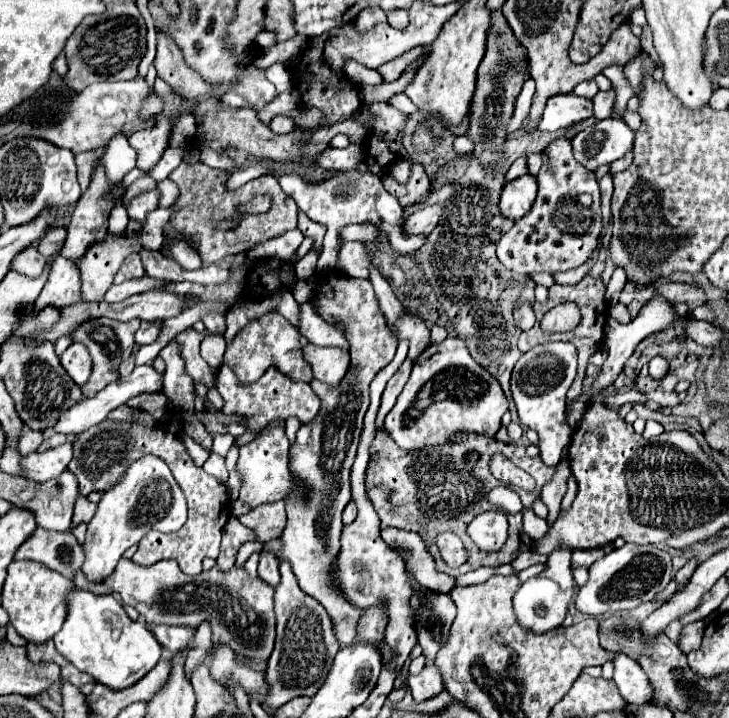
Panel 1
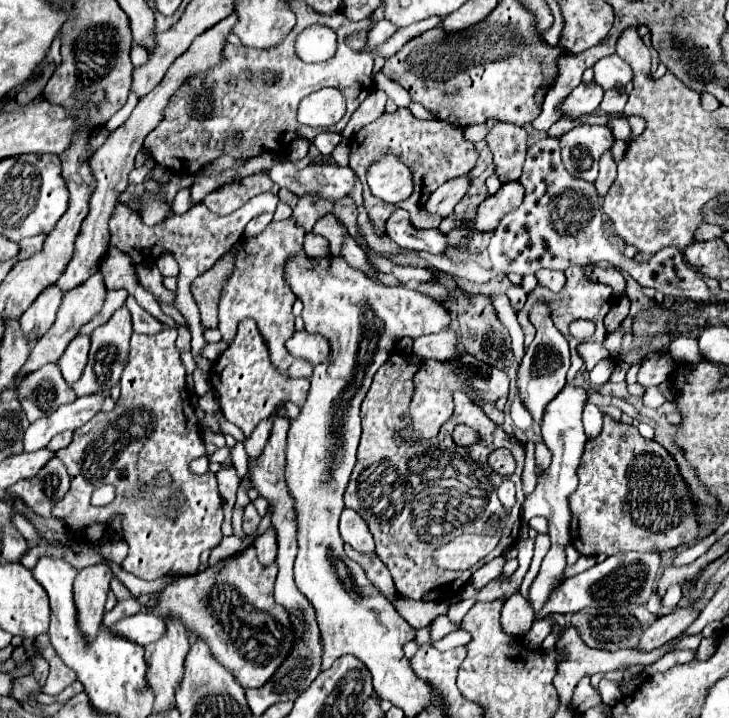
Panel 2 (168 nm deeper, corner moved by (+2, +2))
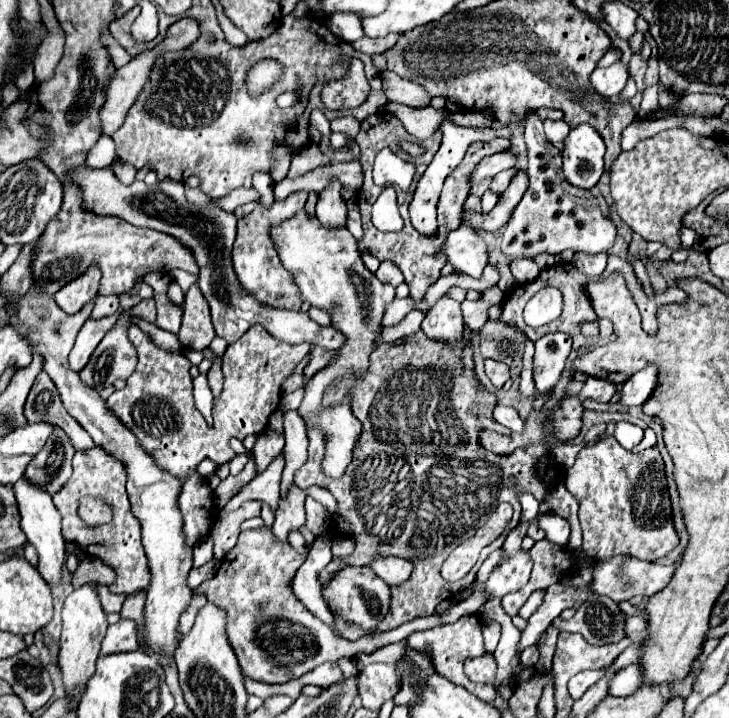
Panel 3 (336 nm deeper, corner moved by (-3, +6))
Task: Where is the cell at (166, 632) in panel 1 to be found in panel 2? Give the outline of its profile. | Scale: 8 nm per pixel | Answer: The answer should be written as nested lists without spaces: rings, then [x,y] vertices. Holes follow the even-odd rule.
[[[142,610],[136,616],[124,618],[118,624],[114,624],[112,630],[120,632],[120,636],[128,636],[128,640],[132,640],[136,644],[148,646],[164,636],[166,624],[158,616],[152,616],[150,612]]]

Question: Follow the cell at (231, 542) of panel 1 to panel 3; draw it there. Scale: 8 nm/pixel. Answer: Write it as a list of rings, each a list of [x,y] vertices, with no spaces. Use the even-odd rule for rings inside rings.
[[[265,430],[265,432],[261,432],[261,434],[257,436],[255,448],[253,448],[255,458],[257,458],[257,470],[263,472],[263,470],[271,464],[271,460],[273,460],[279,452],[283,452],[283,446],[285,446],[283,434],[279,434],[279,432],[275,432],[275,430]]]

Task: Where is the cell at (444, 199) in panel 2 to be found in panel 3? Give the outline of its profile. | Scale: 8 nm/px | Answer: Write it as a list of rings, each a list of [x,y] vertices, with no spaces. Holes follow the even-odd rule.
[[[509,150],[487,156],[485,160],[481,160],[481,164],[477,164],[477,168],[473,172],[473,182],[479,182],[479,180],[483,180],[487,176],[495,176],[501,170],[507,170],[507,168],[515,168],[515,162],[517,162],[517,158]]]

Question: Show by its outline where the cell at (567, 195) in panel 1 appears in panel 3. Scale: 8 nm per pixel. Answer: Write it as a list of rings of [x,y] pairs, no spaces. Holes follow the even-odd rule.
[[[529,110],[525,116],[525,142],[529,150],[529,190],[505,226],[501,244],[505,256],[515,260],[519,256],[533,258],[539,252],[559,254],[567,248],[575,252],[585,250],[589,254],[609,250],[615,242],[615,224],[601,214],[597,198],[591,196],[589,190],[579,190],[565,184],[561,176],[561,154],[545,138],[543,122],[535,110]]]

